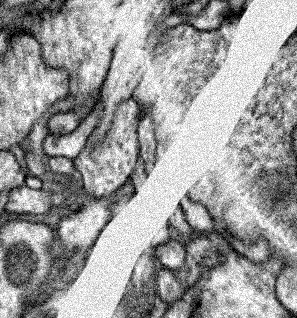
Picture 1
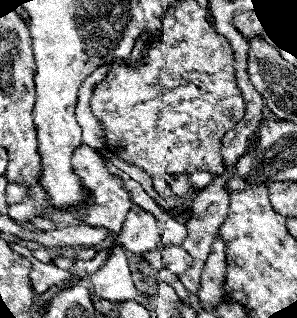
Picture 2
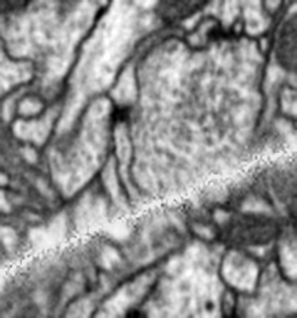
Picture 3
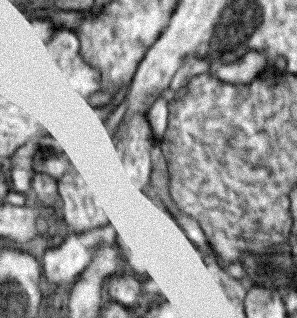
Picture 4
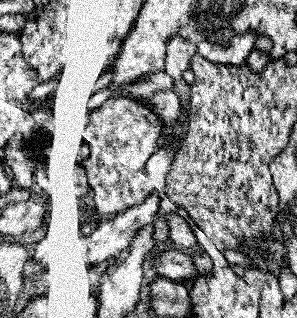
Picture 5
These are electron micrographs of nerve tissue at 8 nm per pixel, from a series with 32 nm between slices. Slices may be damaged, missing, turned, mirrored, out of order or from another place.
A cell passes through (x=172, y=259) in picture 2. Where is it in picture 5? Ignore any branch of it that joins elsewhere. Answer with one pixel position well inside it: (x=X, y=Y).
(x=169, y=299)

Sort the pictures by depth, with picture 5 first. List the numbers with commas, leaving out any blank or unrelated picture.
5, 4, 1, 3, 2

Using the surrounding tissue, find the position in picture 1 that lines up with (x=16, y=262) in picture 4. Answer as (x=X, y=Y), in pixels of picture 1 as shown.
(x=29, y=231)

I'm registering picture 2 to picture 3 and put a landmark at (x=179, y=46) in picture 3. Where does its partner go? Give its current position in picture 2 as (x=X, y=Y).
(x=123, y=71)

